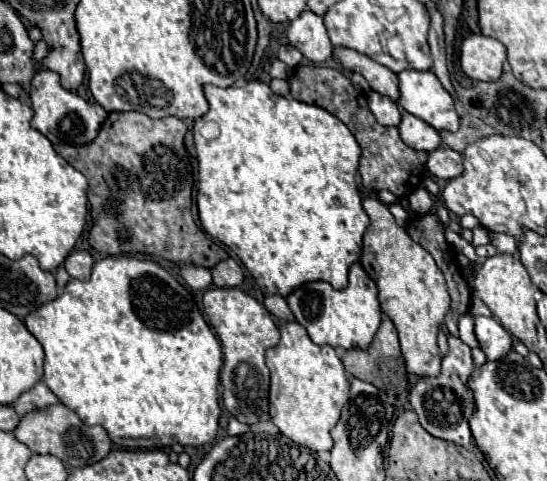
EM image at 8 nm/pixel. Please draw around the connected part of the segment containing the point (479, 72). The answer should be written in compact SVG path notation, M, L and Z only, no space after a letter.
M468 35L460 49L462 71L476 81L498 81L506 61L506 47L484 35Z

